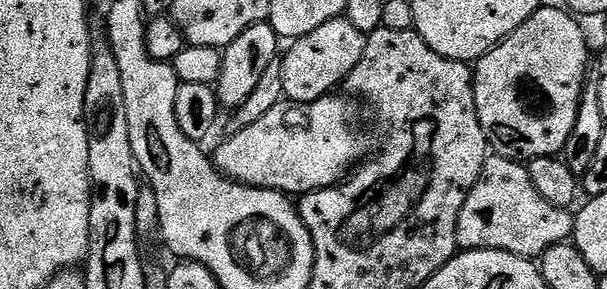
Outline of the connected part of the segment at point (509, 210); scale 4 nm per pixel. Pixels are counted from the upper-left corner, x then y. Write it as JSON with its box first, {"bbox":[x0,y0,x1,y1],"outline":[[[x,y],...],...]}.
{"bbox":[457,155,575,258],"outline":[[[488,155],[485,166],[469,194],[465,198],[465,206],[457,222],[457,238],[459,248],[474,250],[477,248],[492,248],[508,252],[514,256],[538,258],[545,250],[555,244],[566,244],[572,239],[575,230],[574,215],[566,208],[553,206],[553,202],[545,202],[541,194],[537,194],[537,186],[529,178],[526,167],[520,161],[507,160],[504,156]]]}

